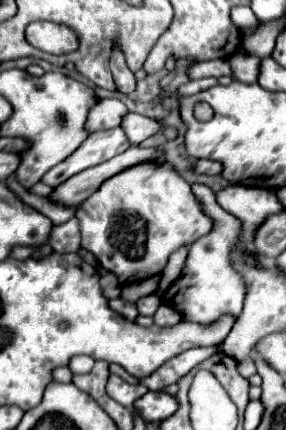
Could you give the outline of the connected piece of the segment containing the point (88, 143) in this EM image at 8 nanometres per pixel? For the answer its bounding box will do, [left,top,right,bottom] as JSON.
[42,126,130,188]

